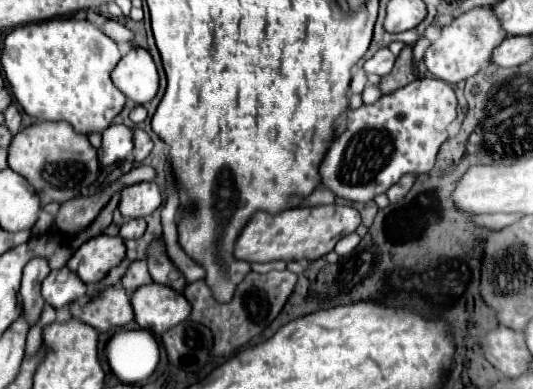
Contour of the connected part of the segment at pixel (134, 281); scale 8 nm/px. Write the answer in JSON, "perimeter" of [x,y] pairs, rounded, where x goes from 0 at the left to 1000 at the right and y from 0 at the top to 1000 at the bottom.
{"perimeter":[[[253,671],[246,681],[246,692],[235,702],[235,712],[227,717],[227,733],[235,738],[235,748],[246,758],[253,743],[261,743],[265,733],[280,733],[287,728],[283,722],[283,707],[276,702],[276,676],[272,671]]]}

